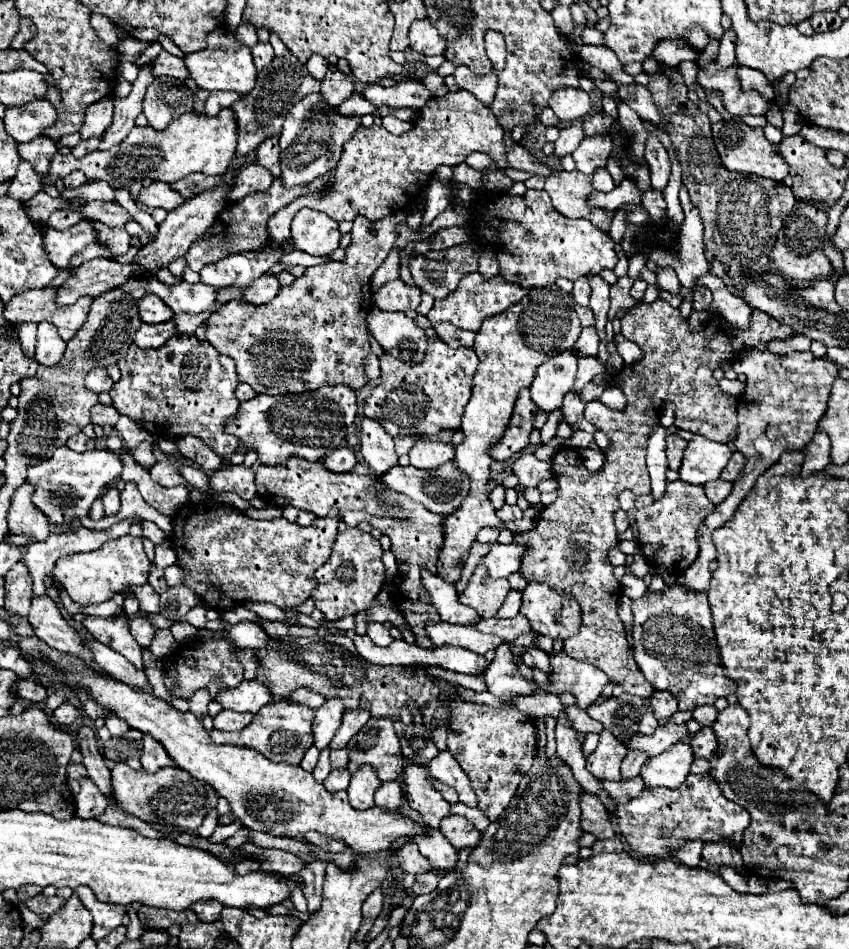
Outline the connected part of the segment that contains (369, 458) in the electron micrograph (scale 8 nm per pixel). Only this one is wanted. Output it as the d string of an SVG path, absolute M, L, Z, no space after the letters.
M372 418L360 420L360 452L366 460L366 464L378 472L384 474L392 464L398 464L398 456L394 452L394 438L386 434L386 430L376 424Z

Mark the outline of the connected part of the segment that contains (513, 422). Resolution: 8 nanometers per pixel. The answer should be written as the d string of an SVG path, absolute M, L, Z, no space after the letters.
M522 388L514 406L514 414L504 432L504 438L492 448L492 458L498 462L508 460L516 452L522 452L530 442L530 432L534 430L534 416L538 414L536 404L532 404L530 390Z

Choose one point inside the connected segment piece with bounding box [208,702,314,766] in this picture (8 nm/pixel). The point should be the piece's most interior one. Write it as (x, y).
(282, 732)

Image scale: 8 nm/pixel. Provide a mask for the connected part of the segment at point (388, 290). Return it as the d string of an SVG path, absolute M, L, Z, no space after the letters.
M392 280L374 294L374 304L380 310L416 310L420 304L420 290L404 284L402 280Z

